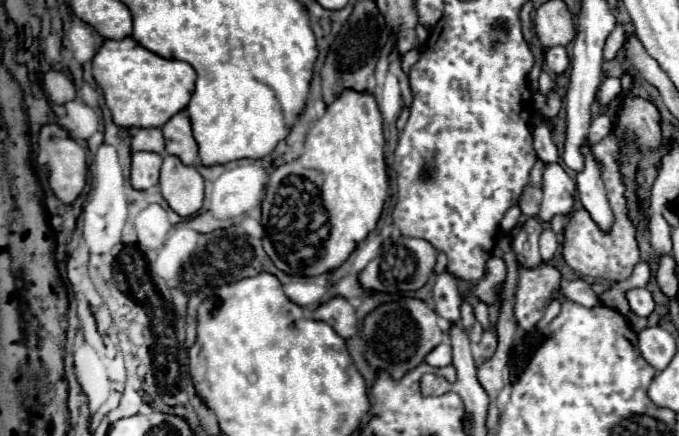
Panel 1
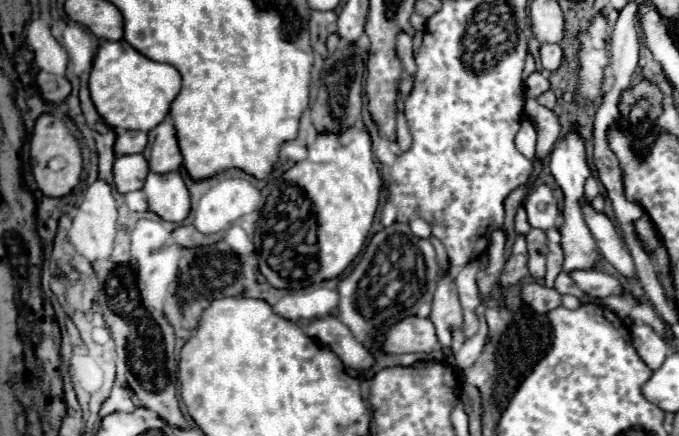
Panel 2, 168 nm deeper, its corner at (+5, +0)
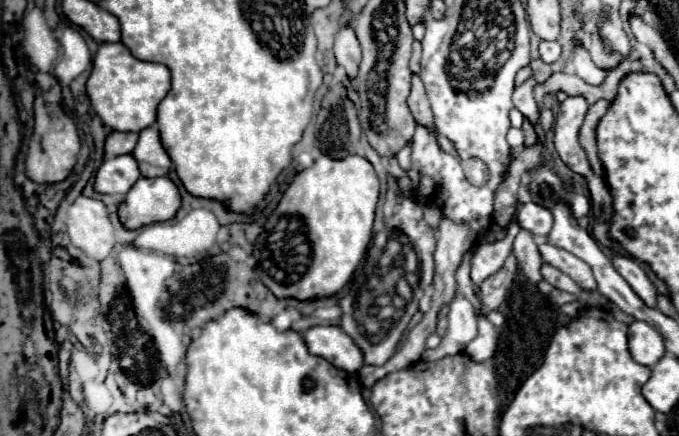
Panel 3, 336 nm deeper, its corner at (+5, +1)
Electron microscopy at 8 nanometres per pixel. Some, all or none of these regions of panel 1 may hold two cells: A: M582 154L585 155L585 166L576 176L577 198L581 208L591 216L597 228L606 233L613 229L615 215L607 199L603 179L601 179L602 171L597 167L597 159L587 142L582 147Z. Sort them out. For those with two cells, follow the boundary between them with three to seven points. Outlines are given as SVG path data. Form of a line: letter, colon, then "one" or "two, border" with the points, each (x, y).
A: one

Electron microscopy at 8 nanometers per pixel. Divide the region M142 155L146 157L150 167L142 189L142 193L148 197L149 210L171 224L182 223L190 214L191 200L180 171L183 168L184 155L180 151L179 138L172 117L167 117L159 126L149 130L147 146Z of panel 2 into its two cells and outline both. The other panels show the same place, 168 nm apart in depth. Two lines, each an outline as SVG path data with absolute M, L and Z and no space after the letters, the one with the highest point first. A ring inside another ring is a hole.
M167 117L159 126L149 130L147 146L142 155L146 157L152 172L165 174L183 168L184 155L180 151L172 117Z
M180 170L165 174L150 171L142 193L148 197L149 210L171 224L182 223L190 214L190 192Z

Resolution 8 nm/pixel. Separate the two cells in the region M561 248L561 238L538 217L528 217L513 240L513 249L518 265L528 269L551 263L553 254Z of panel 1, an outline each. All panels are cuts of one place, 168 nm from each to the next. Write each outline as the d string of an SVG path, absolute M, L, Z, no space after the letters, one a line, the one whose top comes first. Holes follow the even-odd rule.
M528 217L523 225L520 225L520 232L513 240L513 249L518 265L528 269L540 266L543 263L539 251L539 238L544 225L538 217Z
M548 225L544 226L544 230L541 231L539 238L539 251L543 263L551 263L553 260L553 254L557 250L557 254L561 248L561 238L553 232L553 229Z

